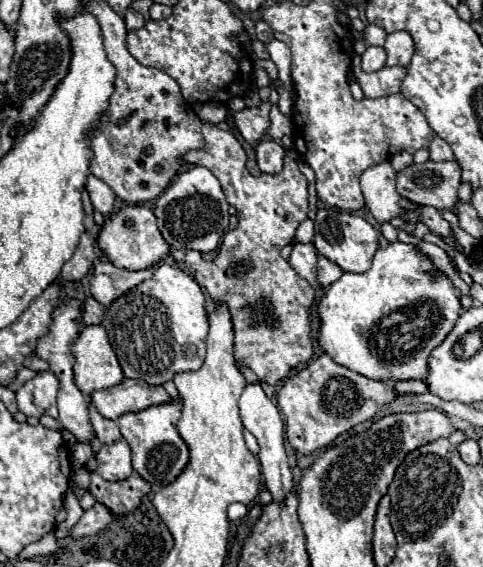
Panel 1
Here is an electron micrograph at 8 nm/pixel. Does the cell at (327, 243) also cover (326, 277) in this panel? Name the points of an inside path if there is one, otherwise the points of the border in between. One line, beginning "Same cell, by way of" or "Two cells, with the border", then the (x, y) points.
Two cells, with the border (319, 255), (325, 256), (326, 258), (328, 258), (328, 260), (330, 260), (330, 262), (334, 262), (334, 264), (337, 264), (343, 270), (343, 273)

